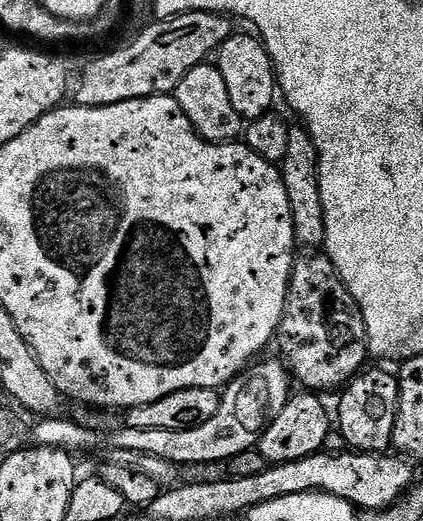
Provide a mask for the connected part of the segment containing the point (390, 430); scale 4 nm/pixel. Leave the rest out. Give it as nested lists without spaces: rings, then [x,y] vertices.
[[[384,369],[363,370],[358,377],[354,378],[345,389],[340,403],[338,405],[338,413],[336,409],[336,425],[340,427],[343,437],[351,444],[357,452],[385,452],[391,448],[394,438],[395,415],[398,413],[399,405],[399,381],[395,372],[388,372]]]

